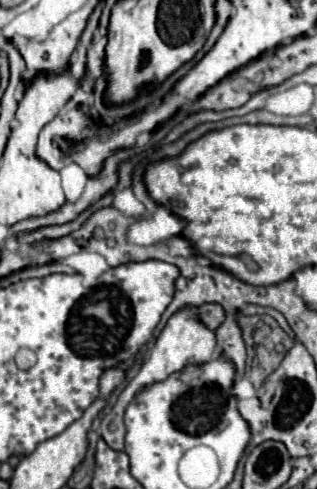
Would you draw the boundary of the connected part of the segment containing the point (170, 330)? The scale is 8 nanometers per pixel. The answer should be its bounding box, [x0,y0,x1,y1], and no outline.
[102,308,216,452]

